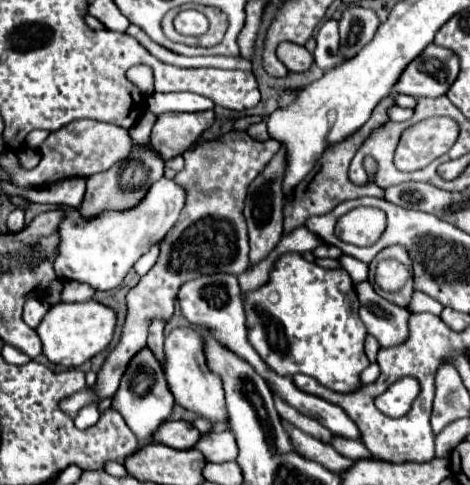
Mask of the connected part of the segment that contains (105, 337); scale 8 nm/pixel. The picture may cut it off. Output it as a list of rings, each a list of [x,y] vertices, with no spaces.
[[[88,300],[82,304],[54,304],[40,326],[36,328],[44,354],[52,364],[62,364],[66,368],[78,368],[92,356],[100,354],[112,342],[116,328],[116,312],[96,300]]]

